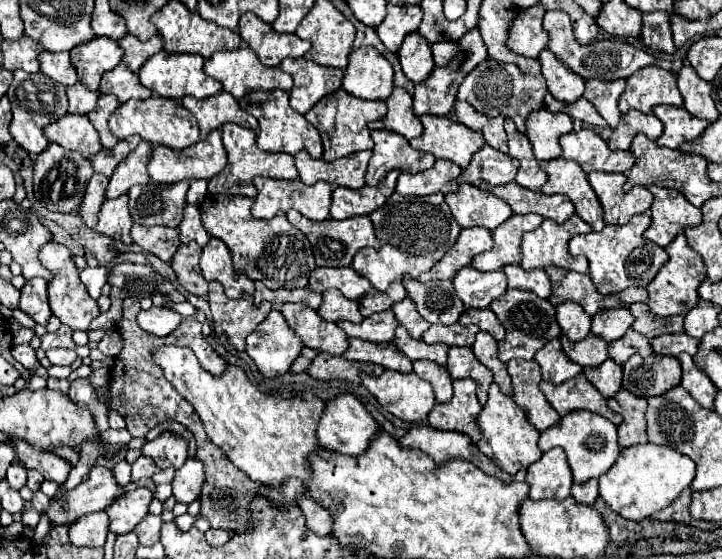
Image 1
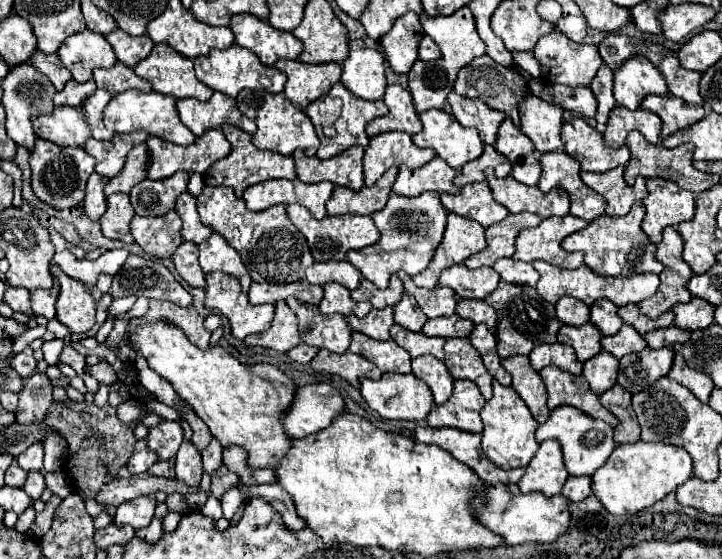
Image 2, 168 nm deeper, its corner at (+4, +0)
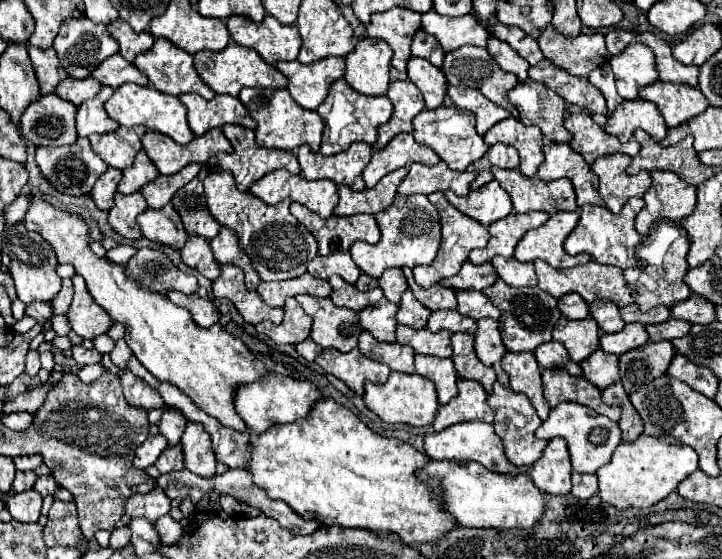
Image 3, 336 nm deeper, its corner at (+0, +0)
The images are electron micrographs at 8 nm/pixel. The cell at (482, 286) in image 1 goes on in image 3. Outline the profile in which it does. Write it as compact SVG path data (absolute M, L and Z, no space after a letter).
M465 261L457 275L441 279L439 283L453 289L453 291L465 291L465 289L483 291L485 287L491 287L495 281L497 281L497 273L493 271L491 263L473 265L471 261Z

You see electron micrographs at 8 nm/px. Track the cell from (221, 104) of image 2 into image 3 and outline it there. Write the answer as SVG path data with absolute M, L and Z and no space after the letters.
M181 93L179 99L189 109L189 127L195 135L203 135L207 129L227 123L257 129L257 121L251 119L249 111L233 95L215 95L211 101L205 101L197 93Z

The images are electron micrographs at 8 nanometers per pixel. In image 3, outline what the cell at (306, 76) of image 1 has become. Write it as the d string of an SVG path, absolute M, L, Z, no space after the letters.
M325 57L309 65L299 61L279 61L277 69L289 79L287 91L291 97L305 109L317 109L325 101L331 83L343 77L345 59Z

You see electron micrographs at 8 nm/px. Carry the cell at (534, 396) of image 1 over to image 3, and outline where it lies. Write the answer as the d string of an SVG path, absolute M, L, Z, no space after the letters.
M507 353L503 357L503 371L509 375L509 387L517 393L523 393L531 399L539 417L549 415L549 405L543 401L541 387L541 367L535 361L533 353Z

